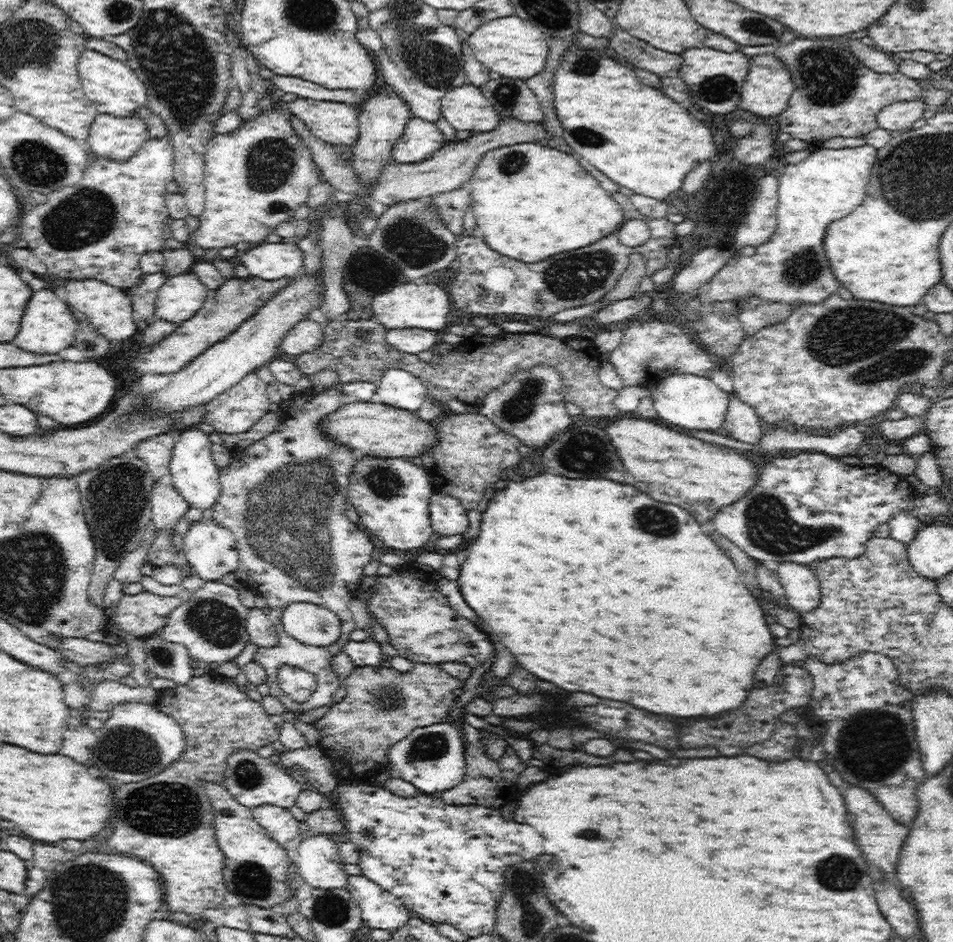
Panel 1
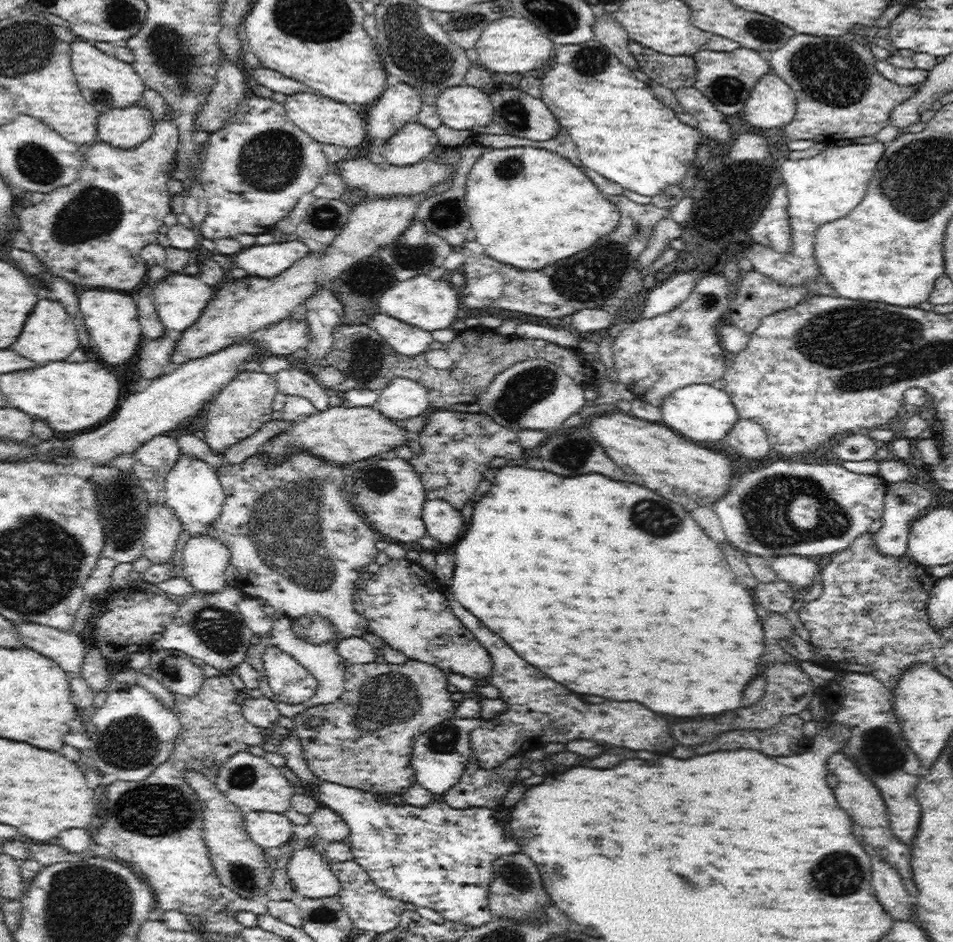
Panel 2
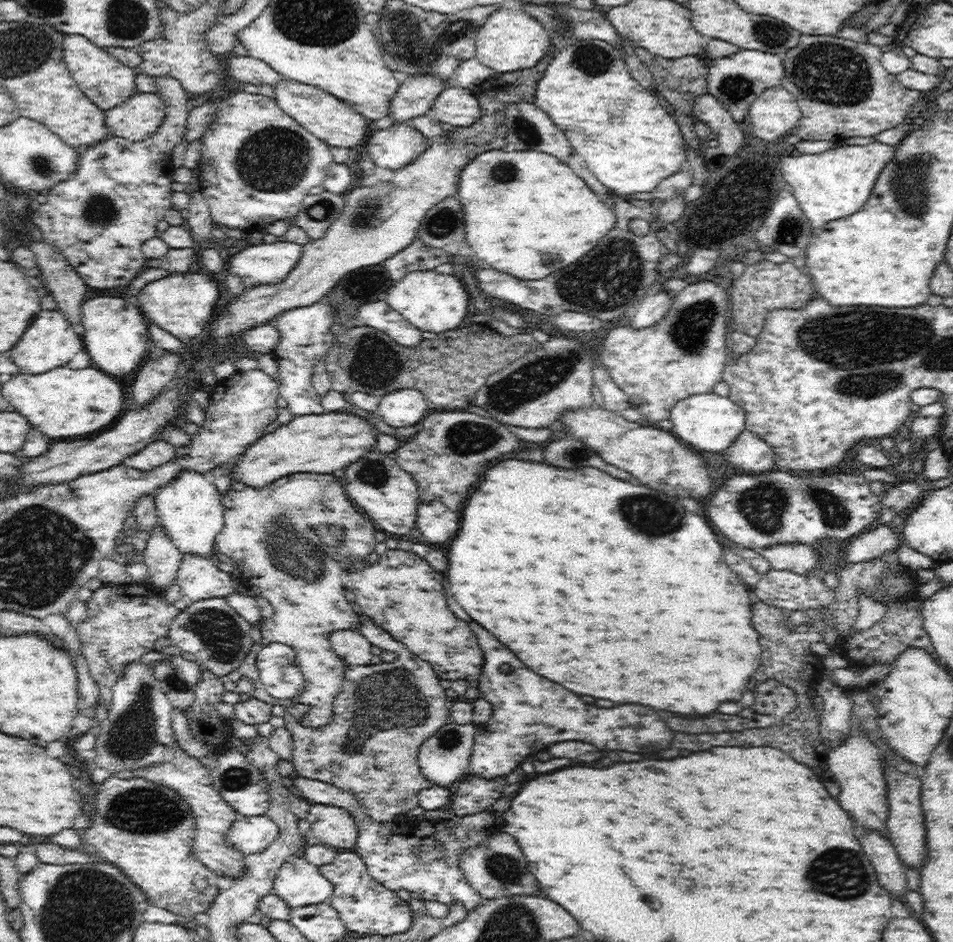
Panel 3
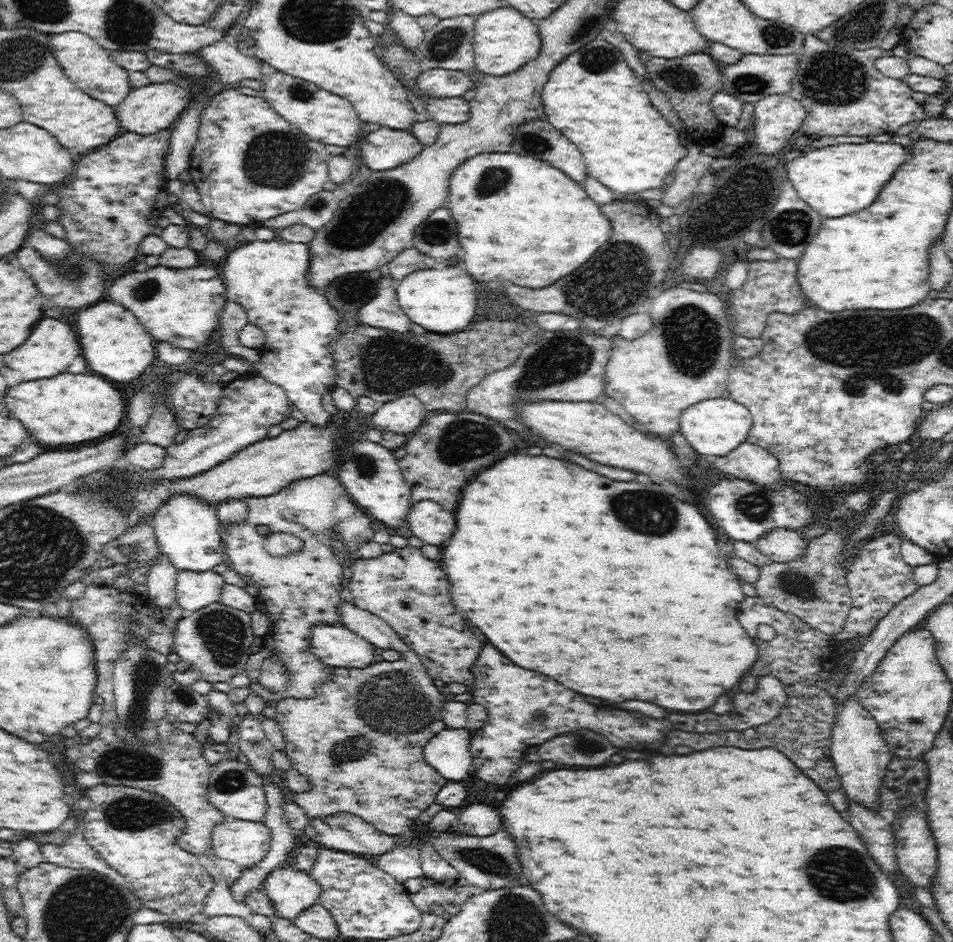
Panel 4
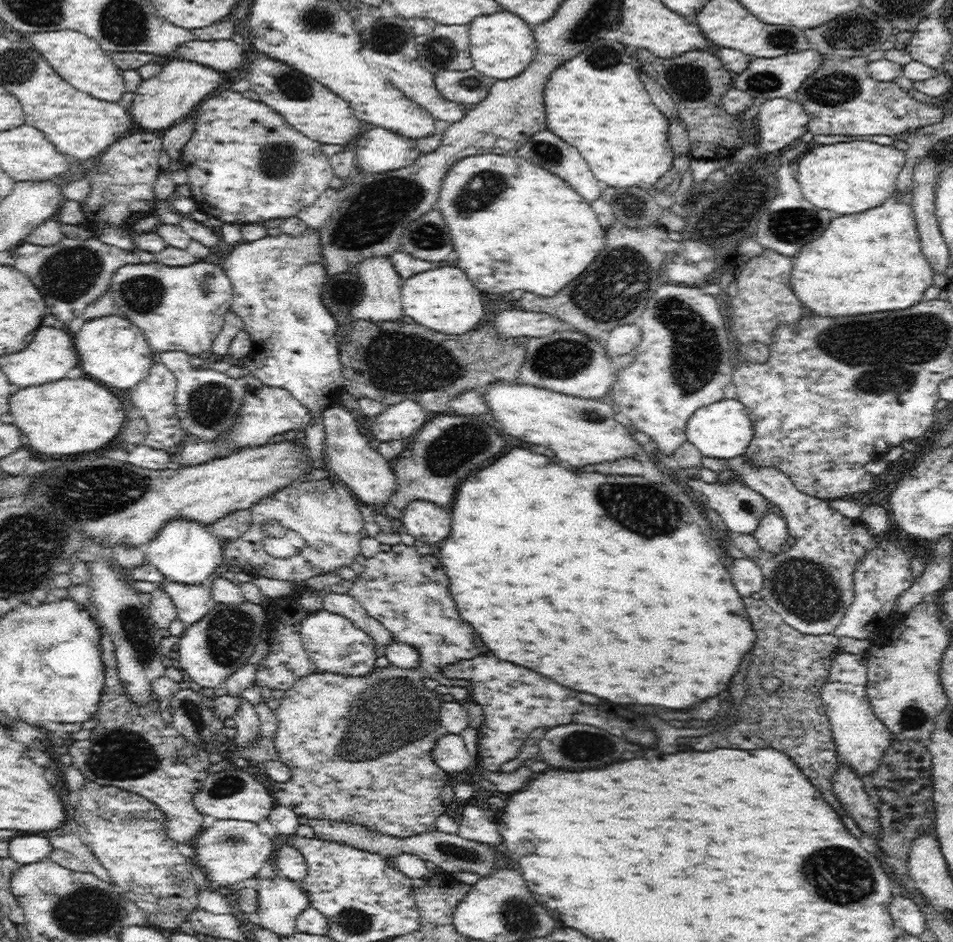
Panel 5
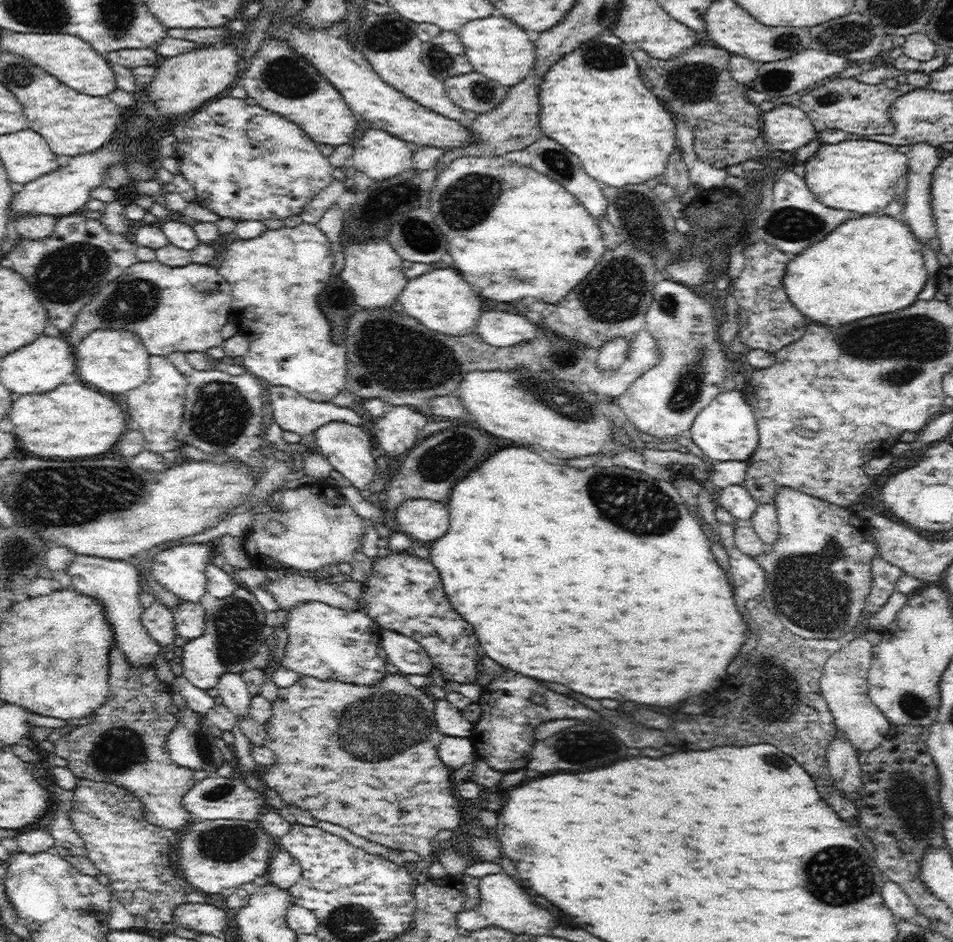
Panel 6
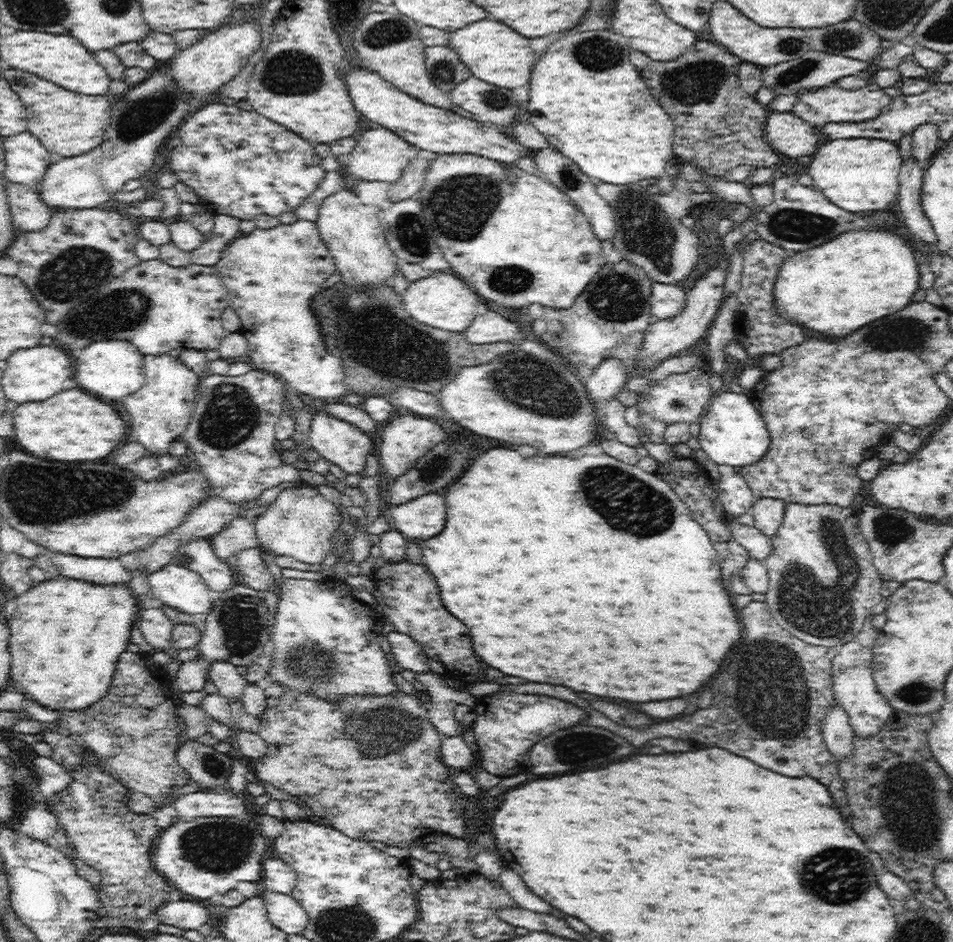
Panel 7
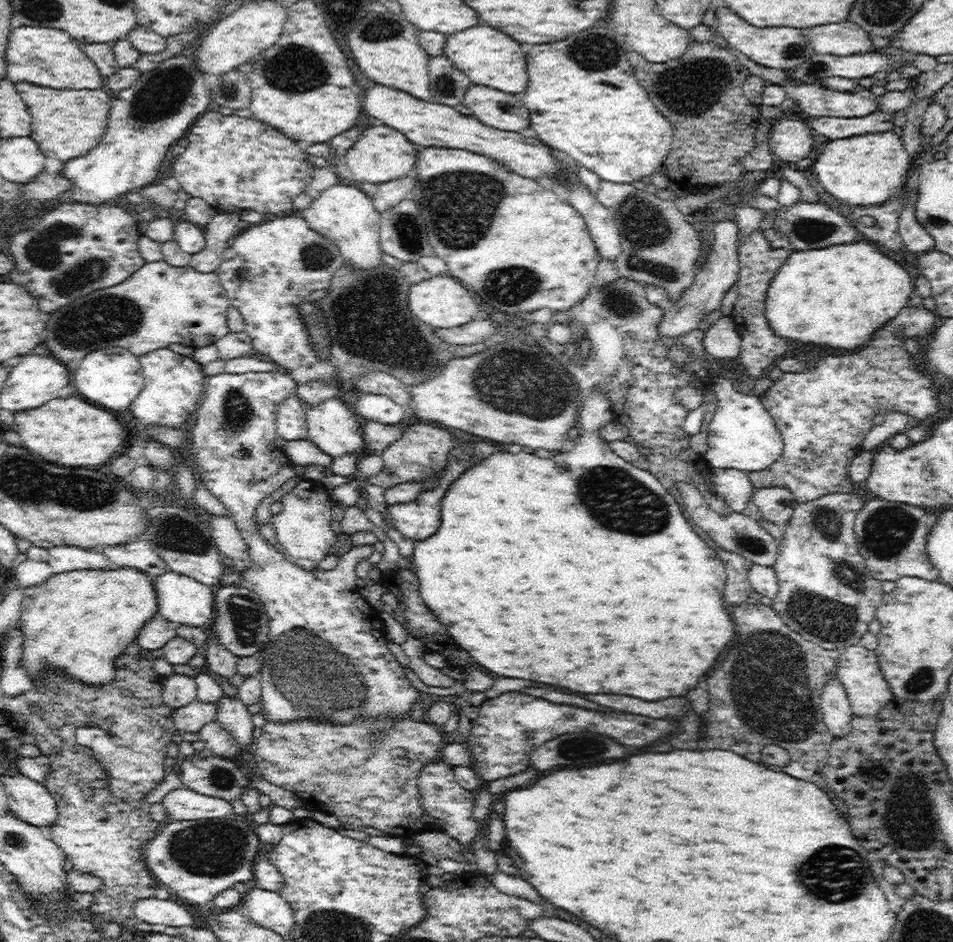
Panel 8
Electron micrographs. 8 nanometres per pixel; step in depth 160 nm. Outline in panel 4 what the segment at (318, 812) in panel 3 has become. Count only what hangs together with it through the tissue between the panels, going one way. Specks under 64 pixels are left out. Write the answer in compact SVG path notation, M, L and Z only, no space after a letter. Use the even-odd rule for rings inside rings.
M349 812L310 818L315 840L329 849L357 855L381 855L394 848L398 837L380 832L369 822Z

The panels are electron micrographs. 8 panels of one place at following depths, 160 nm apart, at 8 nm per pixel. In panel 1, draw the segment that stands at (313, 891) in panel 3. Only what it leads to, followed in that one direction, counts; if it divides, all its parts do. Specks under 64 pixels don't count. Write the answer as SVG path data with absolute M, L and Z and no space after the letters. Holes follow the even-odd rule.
M313 834L302 839L298 846L296 873L302 881L324 891L347 886L347 874L342 869L339 843L330 834Z

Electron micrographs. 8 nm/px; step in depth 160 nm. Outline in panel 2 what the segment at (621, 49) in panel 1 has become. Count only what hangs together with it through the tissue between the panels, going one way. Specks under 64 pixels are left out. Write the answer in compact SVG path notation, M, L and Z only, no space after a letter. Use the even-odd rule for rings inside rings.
M631 39L628 40L628 49L638 61L639 68L654 82L666 85L672 90L682 86L694 87L696 63L692 56L662 54Z

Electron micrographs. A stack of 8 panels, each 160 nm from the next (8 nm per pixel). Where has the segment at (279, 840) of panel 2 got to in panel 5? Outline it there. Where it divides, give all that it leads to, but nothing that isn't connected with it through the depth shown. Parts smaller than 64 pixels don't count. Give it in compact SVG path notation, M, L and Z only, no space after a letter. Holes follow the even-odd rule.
M218 819L213 826L205 828L194 838L193 858L199 877L208 876L218 886L230 887L241 880L258 878L262 864L272 858L274 838L262 833L255 822L234 819Z

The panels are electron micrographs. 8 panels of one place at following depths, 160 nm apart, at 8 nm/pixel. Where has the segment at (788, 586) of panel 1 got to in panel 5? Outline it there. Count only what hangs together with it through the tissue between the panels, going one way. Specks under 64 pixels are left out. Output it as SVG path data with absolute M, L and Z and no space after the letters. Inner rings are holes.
M777 510L762 517L753 535L764 552L781 553L790 546L786 543L790 536L785 518Z

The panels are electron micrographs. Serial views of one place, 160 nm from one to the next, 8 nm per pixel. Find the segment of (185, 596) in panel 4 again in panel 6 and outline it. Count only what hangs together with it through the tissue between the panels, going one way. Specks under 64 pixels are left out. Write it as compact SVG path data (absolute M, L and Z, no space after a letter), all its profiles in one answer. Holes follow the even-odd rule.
M180 599L180 604L171 612L176 622L178 637L192 641L202 636L208 614L200 602L188 602Z

